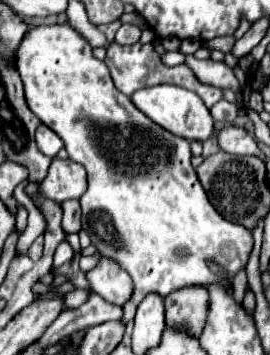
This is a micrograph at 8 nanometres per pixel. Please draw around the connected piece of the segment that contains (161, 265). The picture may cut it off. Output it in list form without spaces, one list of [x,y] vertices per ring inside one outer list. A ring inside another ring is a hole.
[[[66,24],[32,28],[16,50],[16,68],[24,82],[28,108],[42,120],[42,124],[52,128],[62,138],[70,160],[82,164],[88,172],[88,190],[80,198],[82,230],[88,232],[96,250],[110,256],[112,260],[118,260],[118,264],[126,268],[134,282],[134,292],[122,306],[122,324],[128,324],[134,318],[138,304],[150,292],[168,296],[168,292],[190,284],[206,286],[214,282],[214,274],[208,270],[206,258],[220,262],[228,270],[230,278],[242,266],[246,266],[254,244],[252,232],[238,224],[226,222],[210,204],[196,170],[190,164],[192,154],[188,140],[180,140],[178,136],[156,126],[132,104],[128,96],[118,92],[106,64],[94,58],[92,46],[86,42],[86,38]],[[144,132],[152,134],[148,140],[148,154],[142,158],[138,168],[132,168],[128,164],[128,136],[142,136]]]

